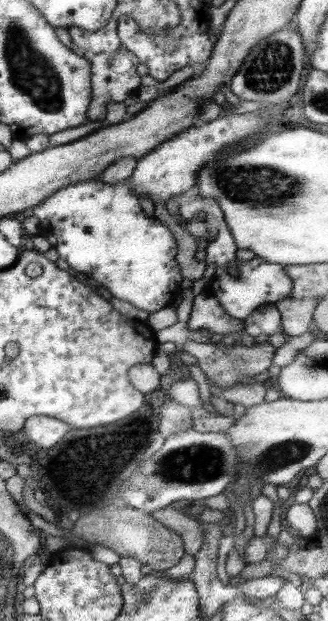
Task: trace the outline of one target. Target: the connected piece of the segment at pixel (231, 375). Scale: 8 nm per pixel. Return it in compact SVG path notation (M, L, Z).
M187 340L187 343L180 346L180 348L194 356L200 365L200 369L204 371L204 375L221 389L231 388L232 384L240 380L240 377L252 377L264 373L272 365L273 356L276 351L268 341L253 347L247 347L233 342L202 344L201 342Z

